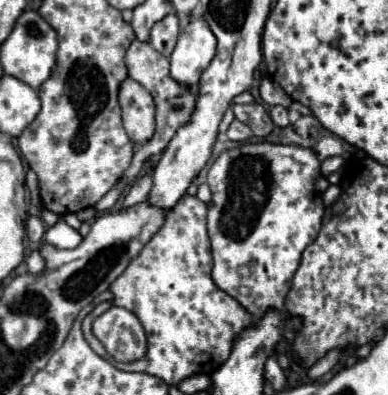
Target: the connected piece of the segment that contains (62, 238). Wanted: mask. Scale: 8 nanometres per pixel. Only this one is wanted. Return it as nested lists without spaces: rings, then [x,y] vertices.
[[[63,219],[57,225],[49,227],[45,233],[45,241],[59,247],[59,249],[75,249],[81,243],[81,239],[83,237],[79,235],[79,231],[69,227]]]

